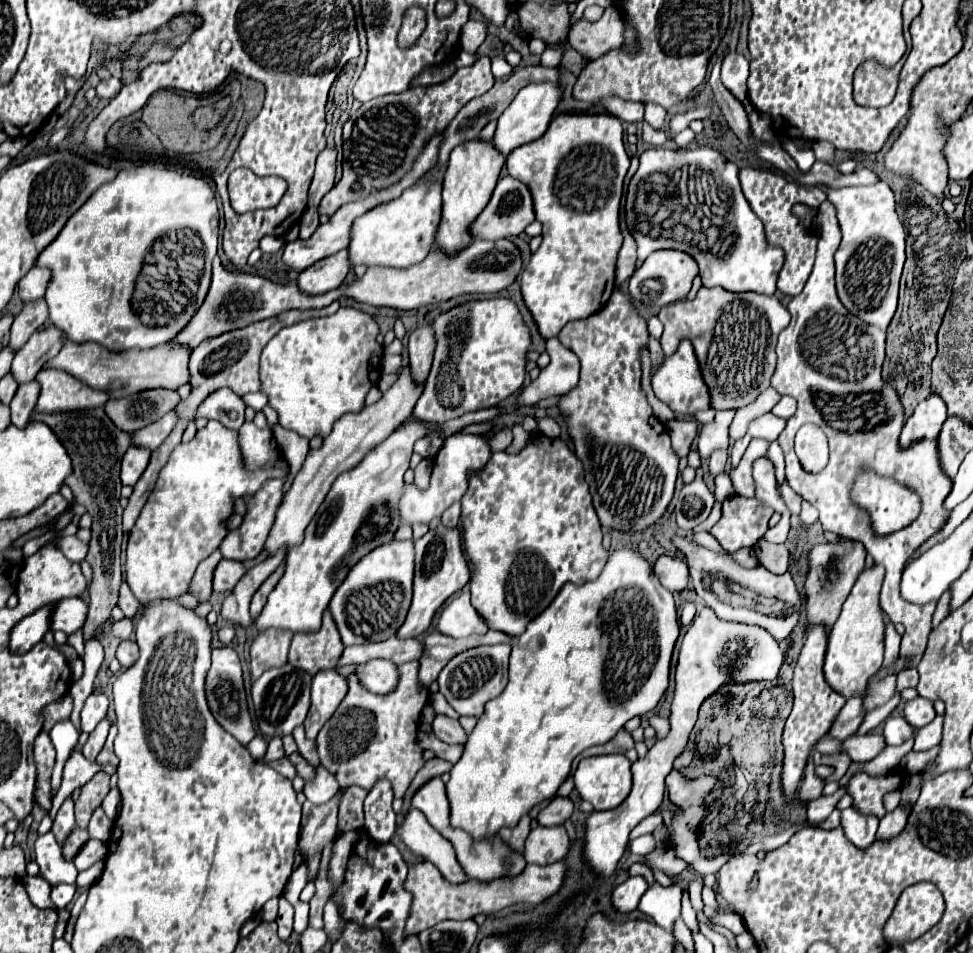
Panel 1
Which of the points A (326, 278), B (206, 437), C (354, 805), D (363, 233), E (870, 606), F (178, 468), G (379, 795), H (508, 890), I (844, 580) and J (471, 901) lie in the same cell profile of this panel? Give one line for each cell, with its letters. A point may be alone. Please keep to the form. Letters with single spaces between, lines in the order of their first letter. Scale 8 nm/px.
A
B F
C
D
E
G
H J
I

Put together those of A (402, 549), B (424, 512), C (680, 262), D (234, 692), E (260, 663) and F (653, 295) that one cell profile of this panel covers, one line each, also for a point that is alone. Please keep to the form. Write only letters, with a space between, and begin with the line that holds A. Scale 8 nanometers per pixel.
A
B
C F
D
E

